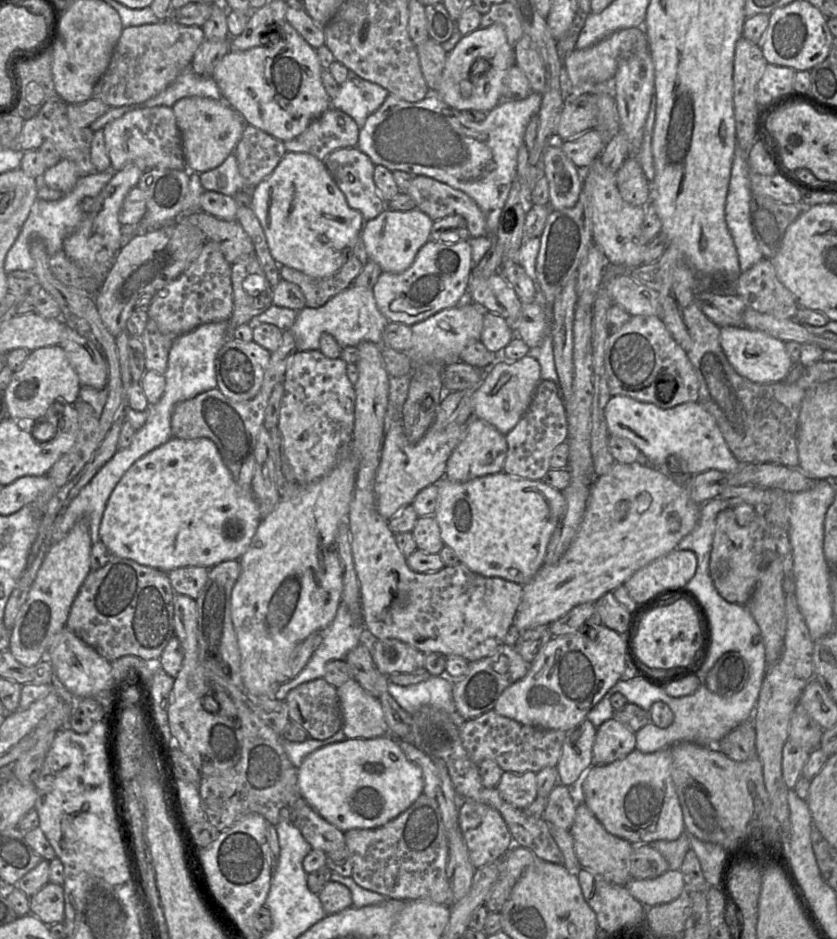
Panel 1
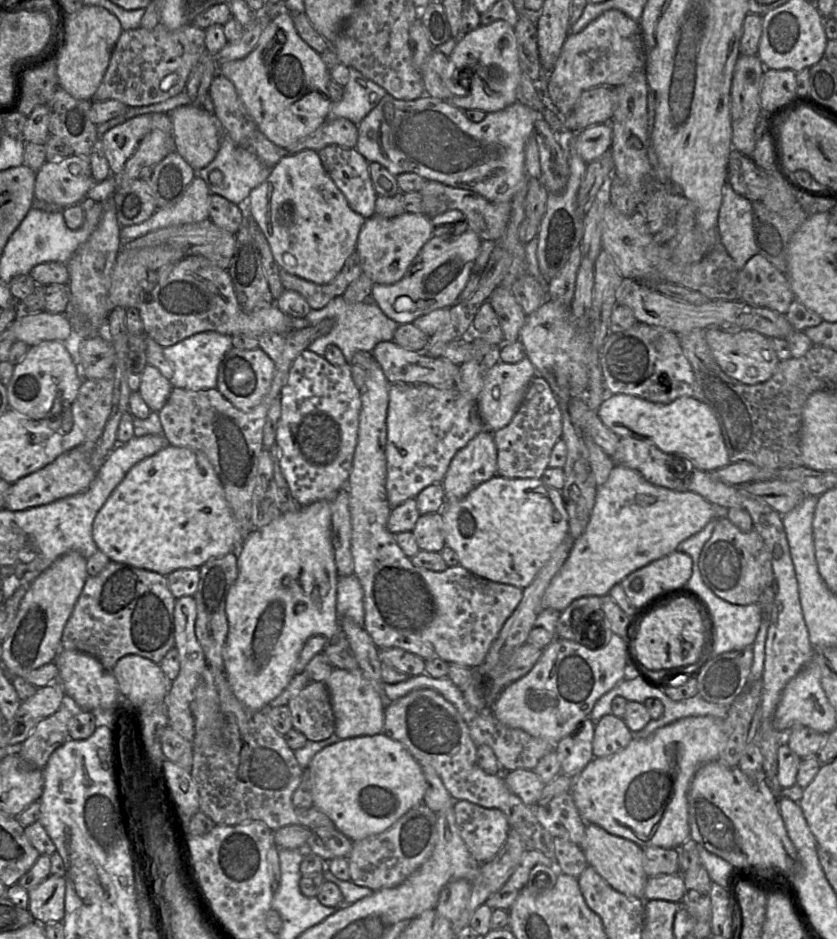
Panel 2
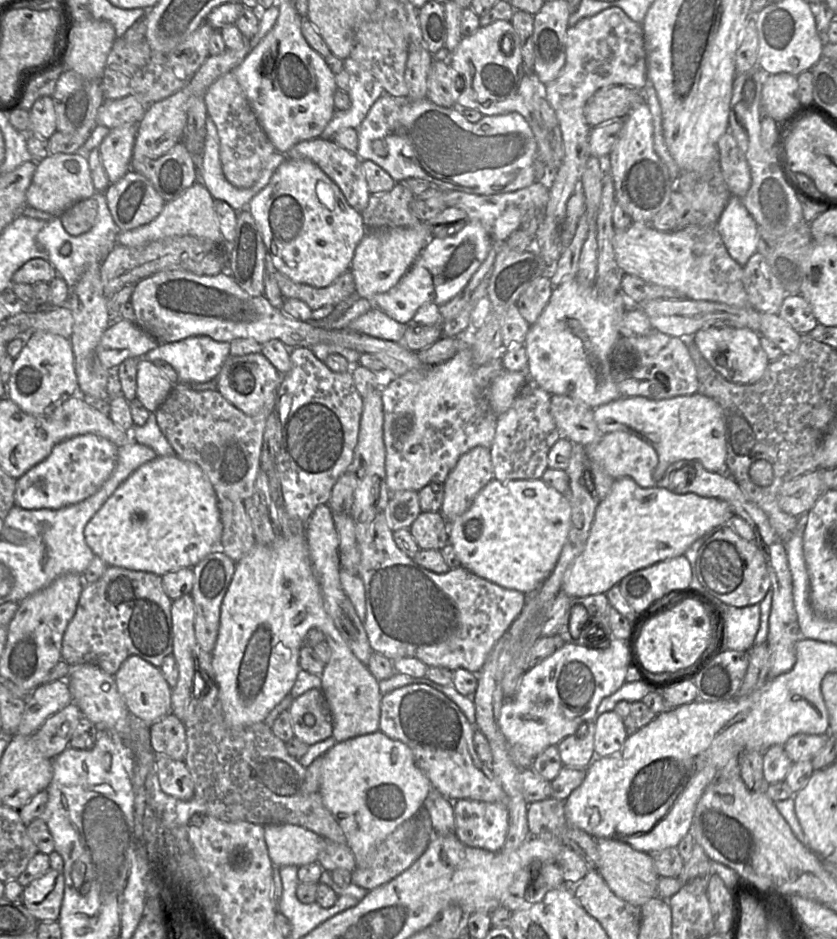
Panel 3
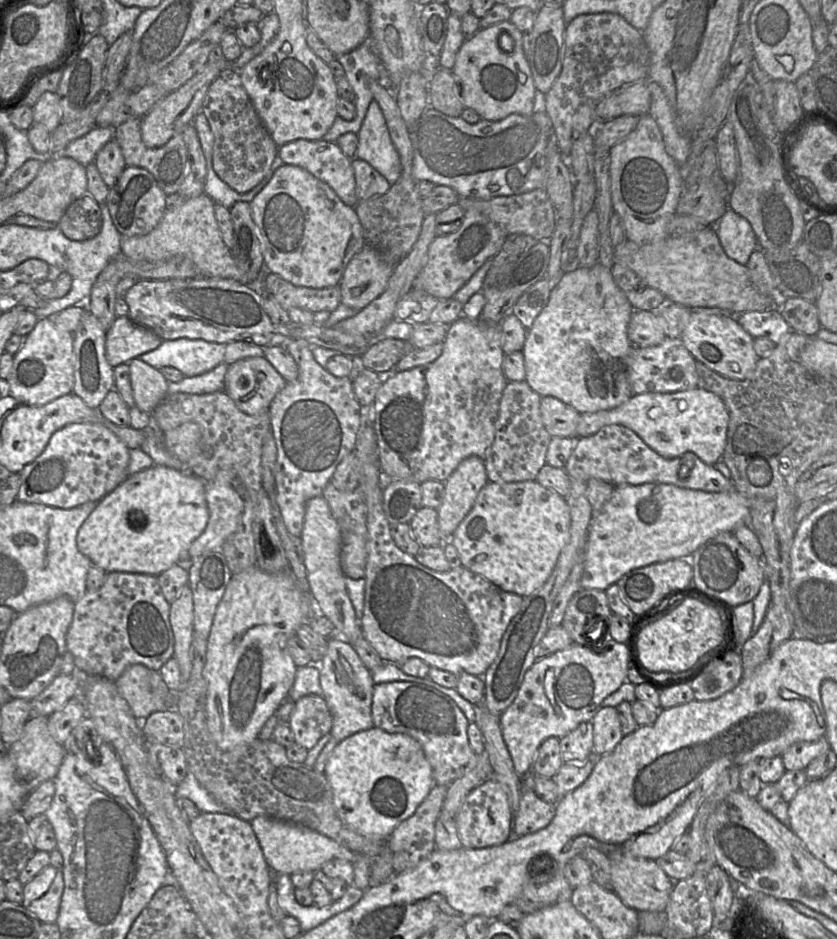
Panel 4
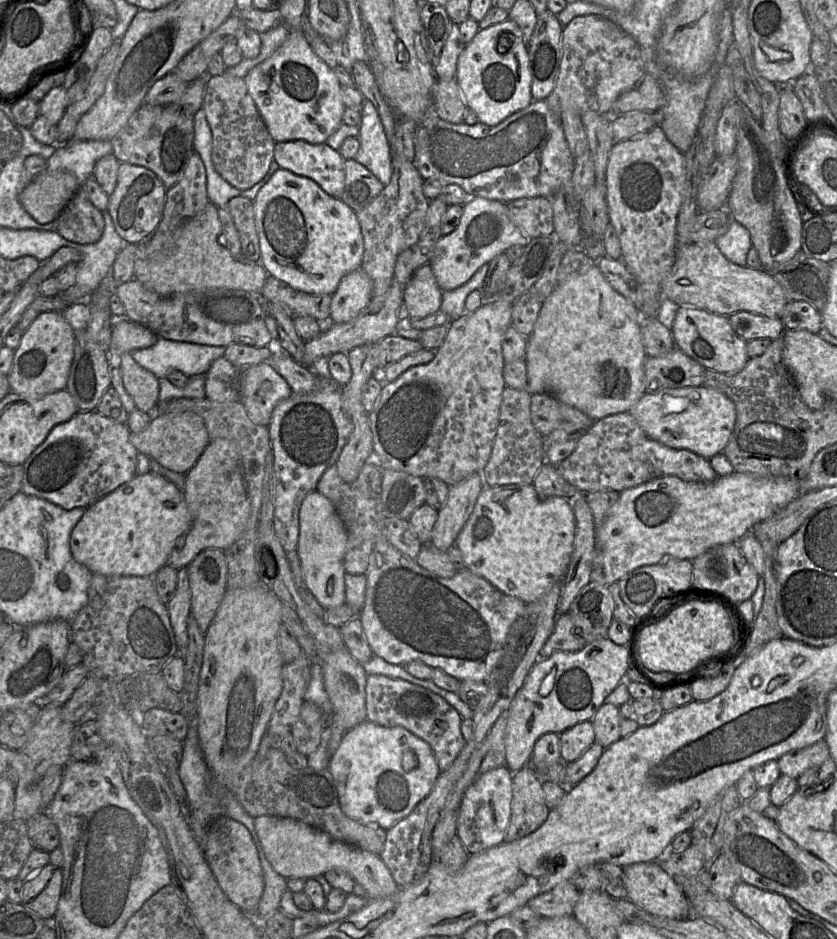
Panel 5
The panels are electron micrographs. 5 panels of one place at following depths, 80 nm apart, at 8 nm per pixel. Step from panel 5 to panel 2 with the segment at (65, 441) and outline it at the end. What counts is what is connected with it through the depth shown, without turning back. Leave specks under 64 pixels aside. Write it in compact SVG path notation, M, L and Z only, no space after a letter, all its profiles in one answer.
M79 446L74 447L59 455L44 468L11 484L5 496L4 509L11 511L26 510L84 492L94 481L97 472L91 465L89 452Z

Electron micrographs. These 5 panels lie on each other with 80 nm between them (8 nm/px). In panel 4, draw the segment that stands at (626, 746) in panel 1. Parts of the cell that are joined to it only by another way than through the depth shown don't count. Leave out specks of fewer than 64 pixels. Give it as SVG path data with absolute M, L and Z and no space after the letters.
M616 707L601 708L592 724L594 753L598 756L613 751L624 737Z

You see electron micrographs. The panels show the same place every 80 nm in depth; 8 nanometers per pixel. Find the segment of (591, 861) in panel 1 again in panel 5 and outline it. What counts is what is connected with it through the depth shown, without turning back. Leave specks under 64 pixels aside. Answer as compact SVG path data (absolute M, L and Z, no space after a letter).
M657 861L633 863L623 868L627 899L639 908L651 914L670 919L698 917L673 877L664 871Z

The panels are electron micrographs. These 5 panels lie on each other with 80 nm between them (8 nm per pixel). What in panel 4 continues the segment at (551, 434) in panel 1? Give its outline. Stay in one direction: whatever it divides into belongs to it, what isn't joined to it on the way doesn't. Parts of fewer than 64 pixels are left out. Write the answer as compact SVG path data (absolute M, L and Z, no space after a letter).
M525 381L507 382L500 401L496 433L485 460L488 481L496 483L534 481L546 464L552 437L546 431L540 413L541 396Z

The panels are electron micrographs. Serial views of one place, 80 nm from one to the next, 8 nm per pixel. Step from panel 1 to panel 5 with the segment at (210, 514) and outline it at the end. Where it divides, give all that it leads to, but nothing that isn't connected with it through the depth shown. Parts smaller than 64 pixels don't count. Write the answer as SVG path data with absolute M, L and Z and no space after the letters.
M152 471L137 474L132 480L86 508L70 535L73 558L92 573L107 578L117 576L153 577L167 563L178 539L189 529L191 515L183 491L173 482Z

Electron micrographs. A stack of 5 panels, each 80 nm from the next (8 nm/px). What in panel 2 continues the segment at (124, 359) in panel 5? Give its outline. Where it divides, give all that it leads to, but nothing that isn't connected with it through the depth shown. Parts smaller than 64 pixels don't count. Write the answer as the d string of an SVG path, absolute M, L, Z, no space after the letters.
M145 366L138 391L151 411L159 412L163 408L172 388L170 381L156 367Z

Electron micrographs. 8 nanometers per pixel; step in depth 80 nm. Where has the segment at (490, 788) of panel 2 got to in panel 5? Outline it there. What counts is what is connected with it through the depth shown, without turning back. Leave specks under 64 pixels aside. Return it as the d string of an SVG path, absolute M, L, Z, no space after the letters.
M372 674L365 687L367 719L381 726L401 726L427 742L440 772L446 770L465 746L461 733L462 717L444 698L420 685L399 678Z

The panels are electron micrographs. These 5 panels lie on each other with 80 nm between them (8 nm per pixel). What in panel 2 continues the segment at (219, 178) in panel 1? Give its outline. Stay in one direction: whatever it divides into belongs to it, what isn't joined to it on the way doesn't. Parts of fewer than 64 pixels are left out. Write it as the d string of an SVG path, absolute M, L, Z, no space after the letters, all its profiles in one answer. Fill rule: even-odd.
M224 133L216 157L207 166L196 171L196 175L205 182L211 194L217 194L236 205L242 205L244 200L247 202L250 192L268 178L271 169L265 166L254 153L239 147ZM214 169L220 170L223 174L223 181L220 185L214 185L210 181L210 173Z

